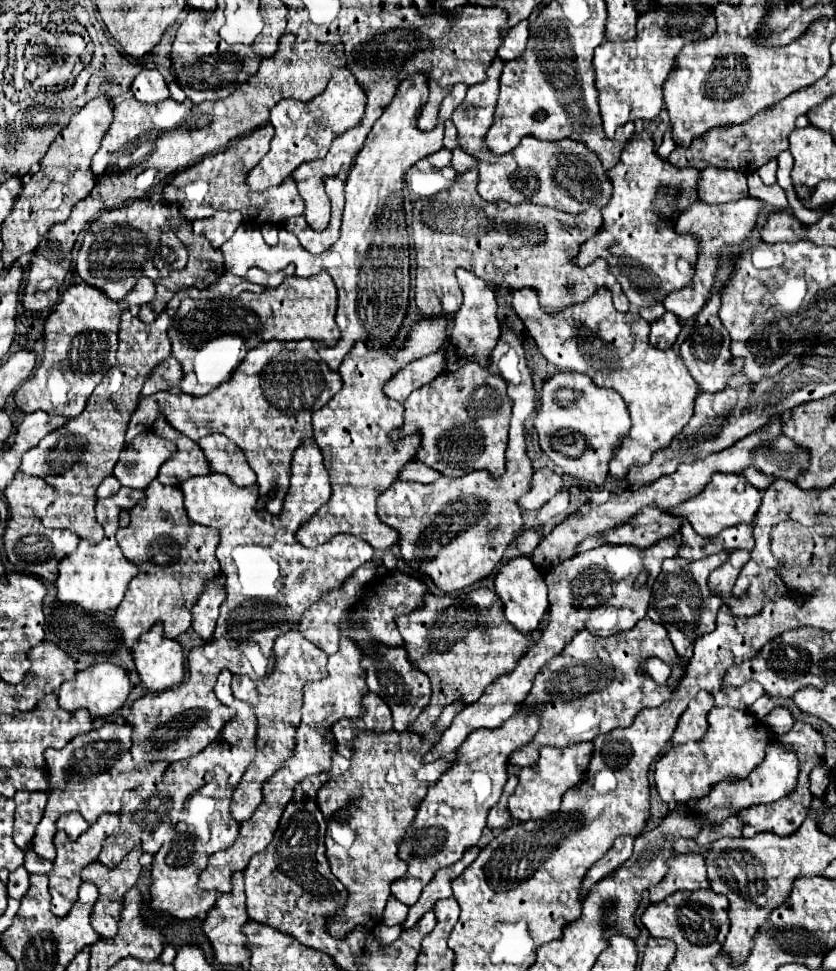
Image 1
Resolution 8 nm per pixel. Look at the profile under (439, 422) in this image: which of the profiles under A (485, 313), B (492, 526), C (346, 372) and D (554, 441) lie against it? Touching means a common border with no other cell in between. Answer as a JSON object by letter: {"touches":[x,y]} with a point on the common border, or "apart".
{"A":{"touches":[464,364]},"B":{"touches":[508,431]},"C":{"touches":[407,434]},"D":"apart"}

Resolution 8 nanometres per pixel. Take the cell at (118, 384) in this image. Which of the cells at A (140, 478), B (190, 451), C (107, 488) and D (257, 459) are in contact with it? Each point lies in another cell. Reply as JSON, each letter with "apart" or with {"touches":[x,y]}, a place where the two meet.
{"A":{"touches":[118,458]},"B":"apart","C":{"touches":[99,484]},"D":{"touches":[130,419]}}

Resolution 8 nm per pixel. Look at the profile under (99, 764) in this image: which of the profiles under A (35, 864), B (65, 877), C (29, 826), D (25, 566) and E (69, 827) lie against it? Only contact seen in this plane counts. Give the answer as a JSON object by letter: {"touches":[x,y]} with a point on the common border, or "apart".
{"A":{"touches":[38,854]},"B":{"touches":[54,846]},"C":{"touches":[39,821]},"D":"apart","E":{"touches":[68,813]}}

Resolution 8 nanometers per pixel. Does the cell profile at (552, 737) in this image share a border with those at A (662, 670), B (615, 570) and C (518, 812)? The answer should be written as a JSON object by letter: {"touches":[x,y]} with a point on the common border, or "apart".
{"A":{"touches":[653,678]},"B":{"touches":[570,642]},"C":{"touches":[554,746]}}

